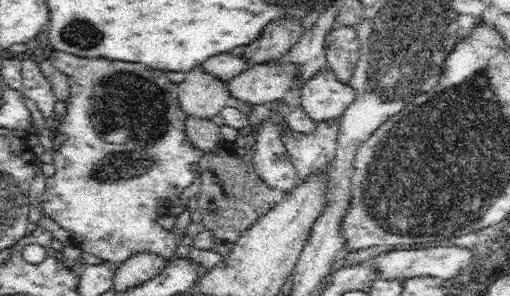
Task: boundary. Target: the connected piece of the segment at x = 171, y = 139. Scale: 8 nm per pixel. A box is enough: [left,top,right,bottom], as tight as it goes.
[41,51,205,265]

